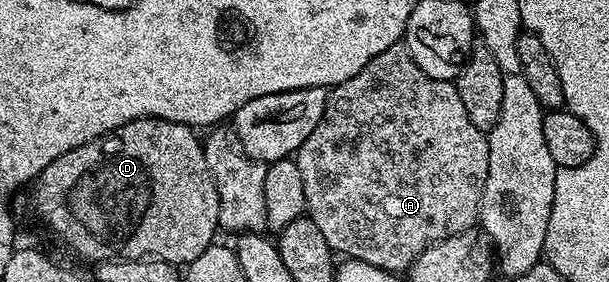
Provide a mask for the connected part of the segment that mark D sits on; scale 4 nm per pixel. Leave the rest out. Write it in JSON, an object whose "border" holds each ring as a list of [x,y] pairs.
{"border":[[[135,119],[113,131],[98,136],[86,145],[78,145],[78,149],[70,149],[70,153],[62,153],[42,173],[37,175],[31,184],[32,203],[36,206],[36,215],[77,255],[80,259],[89,259],[92,265],[110,263],[121,259],[161,259],[167,263],[187,265],[194,261],[206,248],[213,246],[212,239],[218,232],[218,189],[214,177],[210,173],[210,165],[206,165],[204,145],[201,136],[184,123],[175,123],[165,119]]]}

